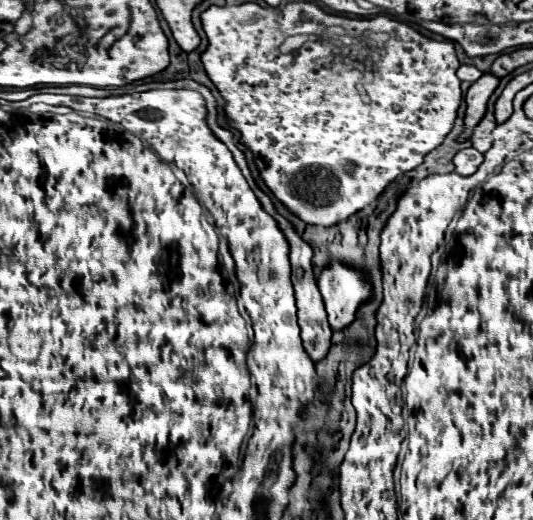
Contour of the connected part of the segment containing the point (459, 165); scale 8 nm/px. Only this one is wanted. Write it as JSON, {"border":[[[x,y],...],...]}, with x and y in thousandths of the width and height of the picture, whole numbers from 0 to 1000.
{"border":[[[869,285],[854,296],[850,315],[854,315],[854,331],[865,338],[884,338],[895,331],[895,323],[906,312],[906,296],[895,292],[891,285]]]}

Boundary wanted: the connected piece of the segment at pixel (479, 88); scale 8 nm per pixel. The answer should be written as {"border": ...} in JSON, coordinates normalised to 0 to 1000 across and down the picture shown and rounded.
{"border":[[[917,138],[906,142],[895,158],[884,162],[876,185],[872,185],[872,196],[876,196],[876,212],[872,212],[872,246],[865,254],[865,262],[857,265],[857,273],[872,273],[884,265],[887,258],[887,246],[899,238],[899,227],[906,227],[910,219],[910,204],[914,204],[914,192],[917,185],[925,181],[925,173],[932,169],[936,154],[929,146],[921,146]]]}

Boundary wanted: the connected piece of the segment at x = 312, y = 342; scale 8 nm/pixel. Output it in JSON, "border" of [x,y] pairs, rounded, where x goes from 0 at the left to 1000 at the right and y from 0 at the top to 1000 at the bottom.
{"border":[[[523,415],[520,431],[523,431],[523,438],[531,438],[531,446],[535,446],[535,454],[538,454],[538,465],[546,465],[546,485],[542,485],[546,538],[550,538],[550,554],[553,554],[557,615],[561,615],[561,631],[565,631],[568,669],[572,669],[576,685],[580,685],[587,696],[598,696],[598,692],[610,688],[610,681],[617,677],[617,665],[621,665],[621,631],[617,631],[617,619],[614,619],[614,604],[610,604],[610,588],[606,588],[606,577],[602,577],[602,565],[598,565],[598,554],[595,554],[591,527],[587,527],[587,515],[583,515],[587,481],[583,481],[580,469],[572,469],[572,465],[561,458],[561,450],[550,442],[550,435],[546,435],[531,415]]]}

